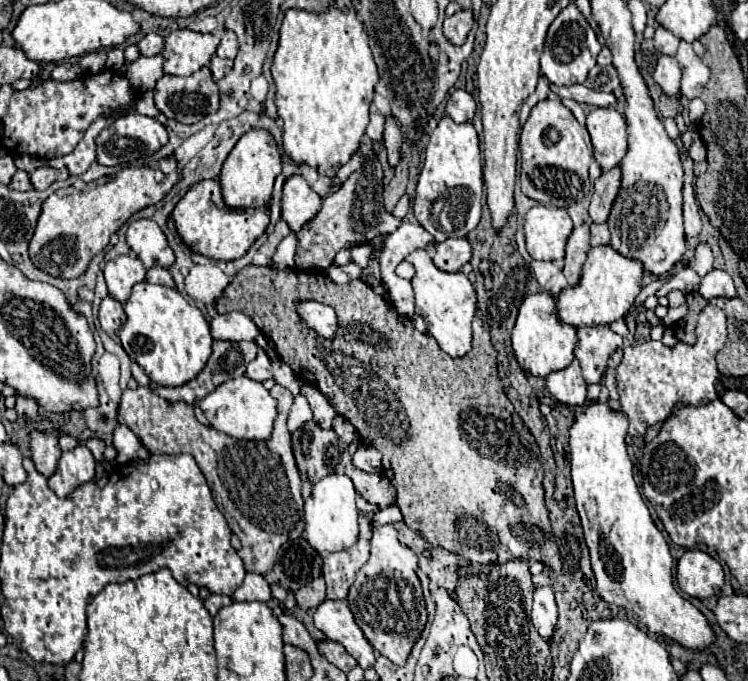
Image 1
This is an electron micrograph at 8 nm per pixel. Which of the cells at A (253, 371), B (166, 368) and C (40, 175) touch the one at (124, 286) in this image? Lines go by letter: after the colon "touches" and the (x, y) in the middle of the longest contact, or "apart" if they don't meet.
A: apart
B: touches (132, 289)
C: apart

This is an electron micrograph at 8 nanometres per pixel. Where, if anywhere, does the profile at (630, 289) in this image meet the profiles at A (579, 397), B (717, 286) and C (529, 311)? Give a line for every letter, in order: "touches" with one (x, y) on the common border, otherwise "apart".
A: apart
B: apart
C: touches (559, 318)

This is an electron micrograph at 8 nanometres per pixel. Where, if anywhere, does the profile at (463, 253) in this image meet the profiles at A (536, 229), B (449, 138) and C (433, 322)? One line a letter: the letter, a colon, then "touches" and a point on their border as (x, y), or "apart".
A: apart
B: touches (452, 237)
C: touches (439, 267)

